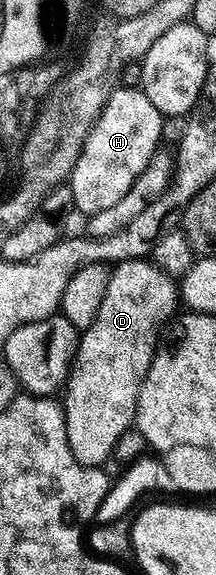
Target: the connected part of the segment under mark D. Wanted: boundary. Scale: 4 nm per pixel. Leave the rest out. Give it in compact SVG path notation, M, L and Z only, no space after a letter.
M132 258L116 263L112 267L99 312L93 323L80 335L77 354L73 365L69 367L67 385L64 387L63 409L67 424L67 440L71 444L71 453L79 464L104 467L110 461L115 448L115 440L134 425L137 417L137 397L153 355L159 349L157 325L165 322L179 307L179 286L170 274L164 274L151 260Z

